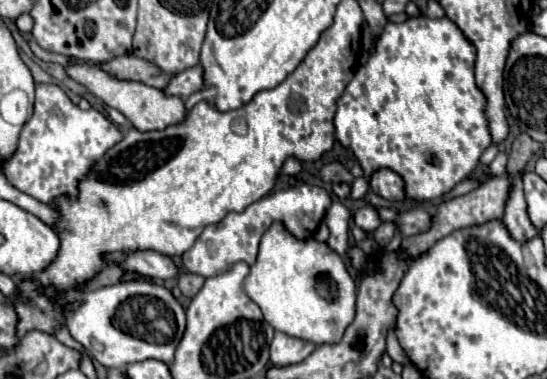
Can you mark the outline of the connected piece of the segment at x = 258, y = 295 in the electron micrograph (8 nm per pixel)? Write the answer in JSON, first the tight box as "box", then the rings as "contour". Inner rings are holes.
{"box":[244,222,356,346],"contour":[[[274,222],[262,236],[260,252],[256,264],[250,268],[250,276],[244,282],[244,290],[260,306],[264,318],[270,322],[274,330],[314,342],[318,346],[340,342],[346,326],[354,320],[356,314],[356,284],[350,272],[346,270],[344,258],[334,250],[328,250],[326,242],[318,242],[316,238],[300,240],[294,234],[288,234],[282,222]]]}

